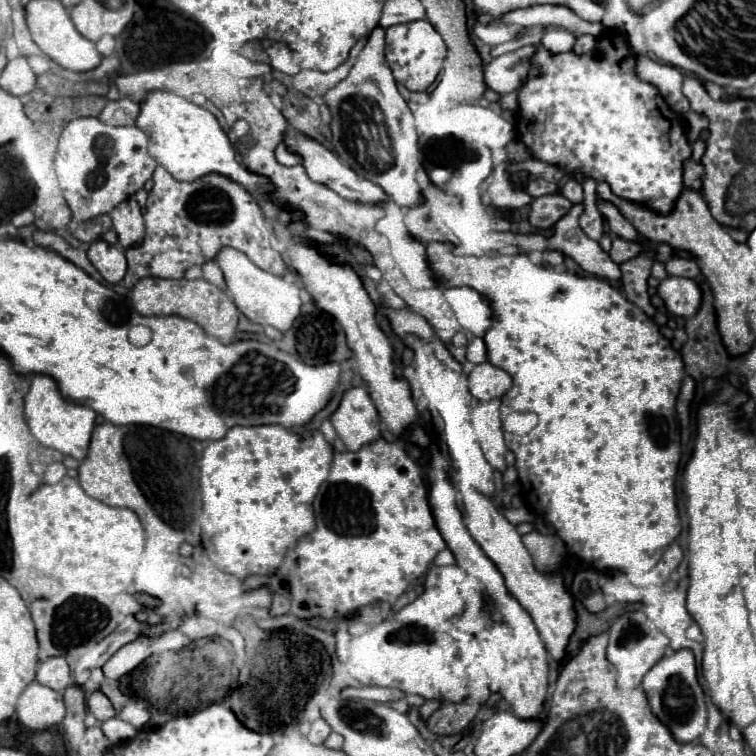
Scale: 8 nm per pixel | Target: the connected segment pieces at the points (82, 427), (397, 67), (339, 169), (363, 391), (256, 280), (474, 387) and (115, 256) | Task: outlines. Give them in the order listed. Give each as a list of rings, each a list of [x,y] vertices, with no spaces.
[[[43,374],[33,376],[31,388],[25,396],[25,420],[29,424],[31,434],[43,446],[59,450],[63,456],[83,460],[89,452],[91,430],[95,428],[95,418],[97,418],[97,414],[93,410],[89,410],[87,406],[65,402],[65,398],[59,394],[55,380],[51,380],[49,376],[43,376]]]
[[[423,20],[423,22],[409,22],[409,24],[397,24],[387,28],[387,44],[385,44],[385,56],[393,70],[393,76],[397,82],[403,82],[409,90],[421,92],[427,90],[439,76],[443,62],[445,62],[447,46],[439,32]]]
[[[287,136],[285,138],[285,144],[289,146],[289,150],[293,150],[293,152],[297,152],[297,154],[303,156],[303,166],[305,166],[305,170],[307,170],[307,174],[309,174],[311,180],[321,182],[321,184],[327,184],[331,190],[335,190],[345,200],[361,202],[361,204],[383,204],[383,202],[389,200],[389,196],[383,192],[383,188],[379,188],[371,180],[359,178],[351,168],[347,168],[345,164],[341,164],[341,160],[331,150],[327,150],[323,144],[319,144],[317,140],[313,140],[313,138],[293,140],[293,138]]]
[[[365,386],[349,388],[329,420],[351,452],[381,436],[381,420]]]
[[[223,248],[217,256],[217,264],[225,276],[227,290],[231,292],[229,298],[233,300],[233,304],[237,304],[237,308],[251,322],[257,322],[261,326],[273,326],[281,332],[287,332],[293,326],[295,318],[301,312],[301,304],[303,304],[301,296],[299,296],[299,286],[295,282],[291,282],[289,278],[275,276],[275,274],[261,270],[243,252],[233,250],[233,248]]]
[[[491,362],[477,364],[469,374],[469,390],[477,400],[501,398],[511,388],[511,384],[511,376]]]
[[[99,238],[87,246],[87,256],[89,256],[91,264],[99,270],[99,274],[109,284],[117,284],[123,280],[123,276],[127,272],[127,260],[125,260],[125,252],[121,248],[111,246]]]

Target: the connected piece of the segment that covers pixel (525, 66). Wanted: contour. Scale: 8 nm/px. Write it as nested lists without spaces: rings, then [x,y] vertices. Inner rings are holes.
[[[523,46],[515,52],[503,54],[495,58],[491,64],[485,66],[483,82],[487,88],[491,88],[497,94],[515,92],[531,72],[531,56],[535,52],[535,46]]]

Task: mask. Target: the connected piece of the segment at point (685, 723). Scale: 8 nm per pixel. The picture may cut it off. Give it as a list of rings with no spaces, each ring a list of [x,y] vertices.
[[[679,650],[671,656],[661,658],[643,678],[643,690],[649,700],[649,708],[653,716],[665,724],[673,738],[681,744],[695,742],[707,724],[707,710],[703,700],[703,690],[697,682],[697,670],[695,670],[695,658],[691,650]]]

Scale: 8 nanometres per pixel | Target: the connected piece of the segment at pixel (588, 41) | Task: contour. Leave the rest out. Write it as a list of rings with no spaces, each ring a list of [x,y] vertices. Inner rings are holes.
[[[577,36],[577,40],[575,40],[575,52],[577,54],[585,54],[585,52],[591,52],[595,48],[595,38],[593,36]]]

